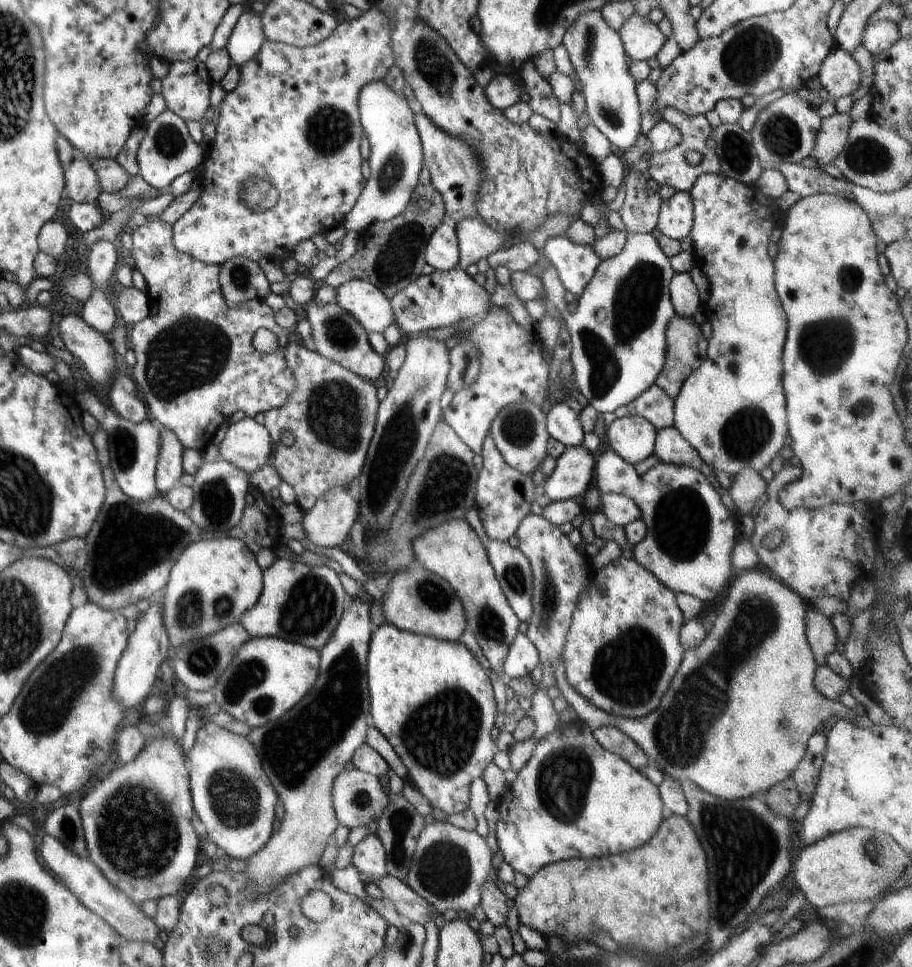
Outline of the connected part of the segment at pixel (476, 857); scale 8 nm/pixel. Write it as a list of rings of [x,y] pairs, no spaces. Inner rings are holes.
[[[428,819],[418,836],[411,868],[406,882],[425,902],[436,908],[439,914],[446,910],[473,913],[482,900],[482,884],[492,880],[494,855],[476,830],[463,830],[450,824]]]

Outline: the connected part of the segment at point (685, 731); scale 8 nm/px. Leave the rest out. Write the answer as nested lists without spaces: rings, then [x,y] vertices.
[[[751,569],[748,570],[748,572],[742,571],[738,573],[737,577],[736,580],[732,580],[729,584],[731,590],[728,590],[728,596],[726,596],[726,600],[724,600],[722,612],[720,612],[718,618],[714,620],[714,626],[712,626],[712,629],[708,632],[706,639],[698,648],[694,648],[694,650],[685,650],[681,666],[676,672],[676,675],[672,678],[668,691],[662,696],[658,708],[650,712],[648,716],[644,716],[644,718],[621,718],[606,714],[606,712],[596,708],[594,704],[586,702],[580,694],[578,694],[576,690],[573,690],[570,684],[566,682],[562,657],[558,660],[558,664],[556,664],[555,668],[556,683],[554,687],[562,692],[564,700],[566,700],[569,707],[576,712],[578,715],[577,721],[588,726],[588,729],[592,732],[598,728],[602,728],[602,726],[618,728],[620,732],[626,734],[628,738],[646,754],[650,765],[656,766],[665,776],[670,776],[670,778],[676,780],[676,782],[688,780],[688,782],[692,782],[692,784],[698,786],[701,790],[721,800],[738,800],[738,798],[748,798],[748,796],[755,796],[758,793],[766,793],[774,784],[779,784],[791,778],[796,768],[800,765],[802,758],[804,758],[804,754],[806,754],[806,746],[810,736],[815,734],[818,729],[824,729],[825,723],[829,718],[832,718],[832,716],[835,716],[837,719],[852,720],[856,726],[860,726],[861,728],[869,728],[872,726],[872,722],[870,722],[866,715],[856,718],[856,714],[852,712],[853,710],[848,710],[848,708],[840,706],[838,702],[826,700],[826,698],[816,690],[813,680],[818,664],[816,660],[814,660],[812,648],[810,648],[805,634],[805,617],[808,604],[804,603],[804,600],[802,600],[794,590],[785,586],[782,582],[770,578],[770,576],[765,576],[762,572],[759,572],[759,570]]]

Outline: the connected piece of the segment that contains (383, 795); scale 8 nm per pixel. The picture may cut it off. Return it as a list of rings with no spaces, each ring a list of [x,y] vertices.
[[[357,769],[340,772],[332,786],[332,806],[338,825],[350,831],[380,819],[390,799],[378,777]]]

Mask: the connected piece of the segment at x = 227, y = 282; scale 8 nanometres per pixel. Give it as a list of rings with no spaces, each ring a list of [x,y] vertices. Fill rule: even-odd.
[[[234,256],[222,264],[219,282],[222,296],[232,308],[254,298],[263,300],[271,292],[271,284],[259,264],[244,256]]]

